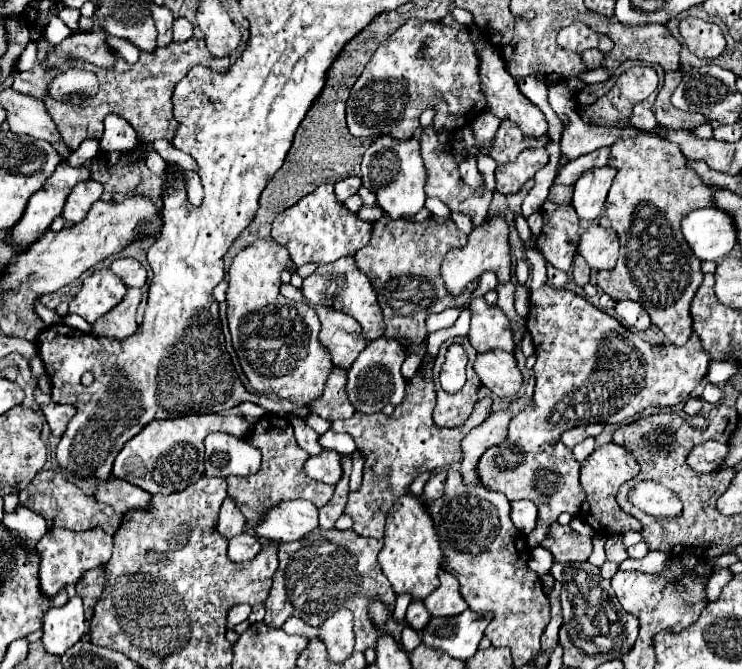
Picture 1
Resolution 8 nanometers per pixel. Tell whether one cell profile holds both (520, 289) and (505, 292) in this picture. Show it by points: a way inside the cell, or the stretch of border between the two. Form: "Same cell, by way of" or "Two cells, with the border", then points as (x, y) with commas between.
Two cells, with the border (510, 281), (515, 285), (515, 310), (517, 311), (517, 314), (519, 316), (522, 316), (523, 318), (528, 318)

